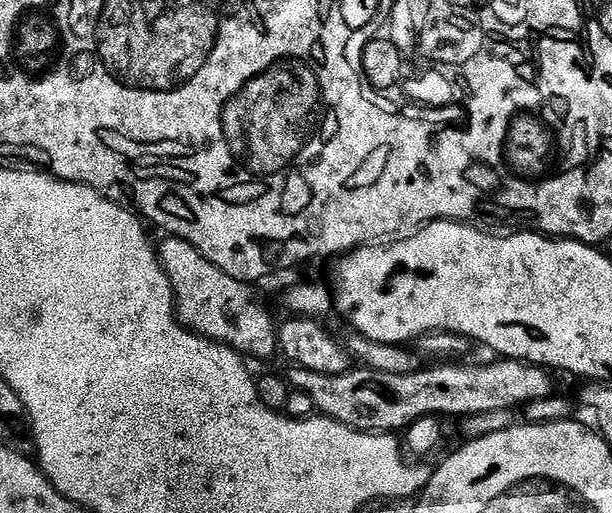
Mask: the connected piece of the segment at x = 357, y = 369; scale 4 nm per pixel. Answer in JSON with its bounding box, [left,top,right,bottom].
[289,358,553,434]

